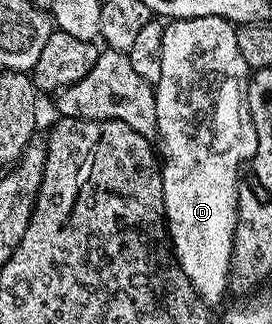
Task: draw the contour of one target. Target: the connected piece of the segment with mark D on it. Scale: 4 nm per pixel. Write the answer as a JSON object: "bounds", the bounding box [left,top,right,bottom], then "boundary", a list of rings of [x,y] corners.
{"bounds":[153,17,255,307],"boundary":[[[220,17],[172,20],[161,43],[161,79],[153,86],[157,103],[157,153],[163,171],[163,216],[175,260],[209,307],[229,293],[235,222],[239,216],[239,168],[255,156],[255,125],[247,108],[249,70],[237,47],[236,26]]]}

